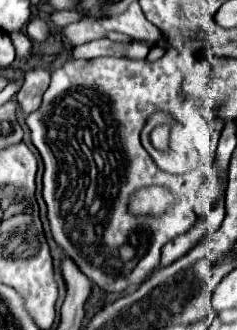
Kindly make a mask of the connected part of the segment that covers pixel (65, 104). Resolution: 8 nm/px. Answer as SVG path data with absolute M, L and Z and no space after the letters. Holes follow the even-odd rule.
M171 47L155 63L119 57L67 61L63 67L51 73L51 83L43 95L41 107L27 117L33 145L37 147L45 165L43 199L49 209L53 239L101 291L123 293L139 287L159 267L163 245L177 235L183 235L193 227L193 223L197 223L193 205L183 195L187 175L171 175L161 171L139 141L141 129L155 111L165 111L177 123L181 123L181 79L183 67L179 63L179 51ZM149 185L169 187L177 195L177 203L161 217L131 215L127 209L129 195L135 189Z

